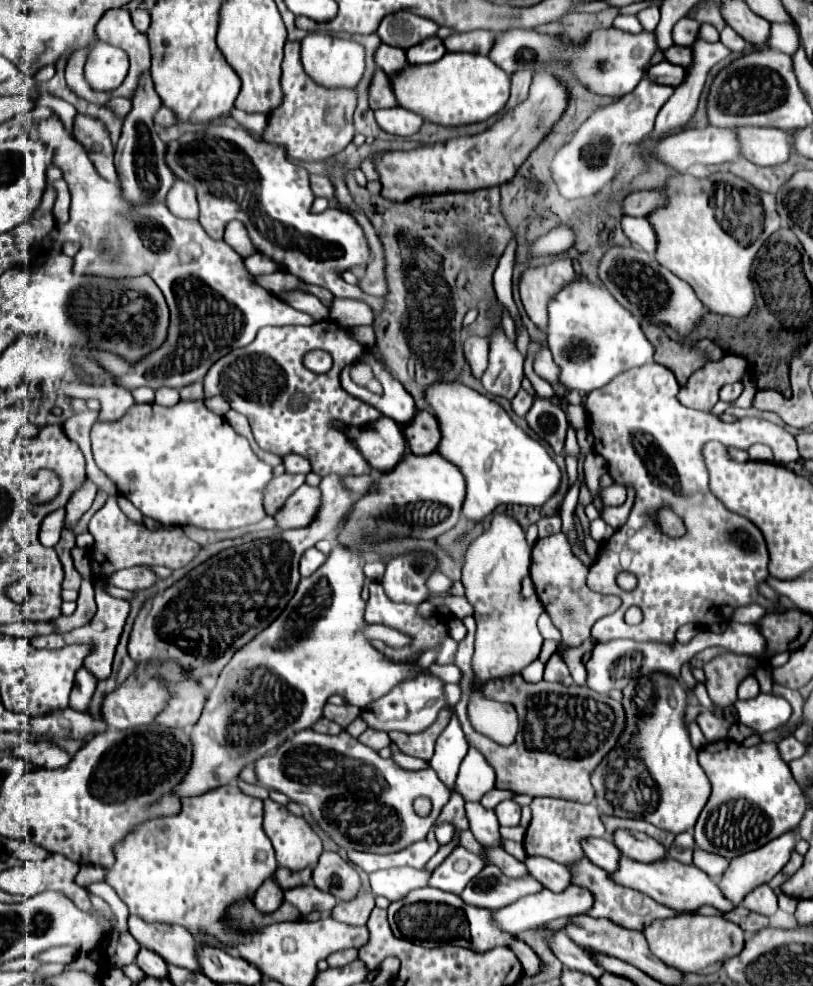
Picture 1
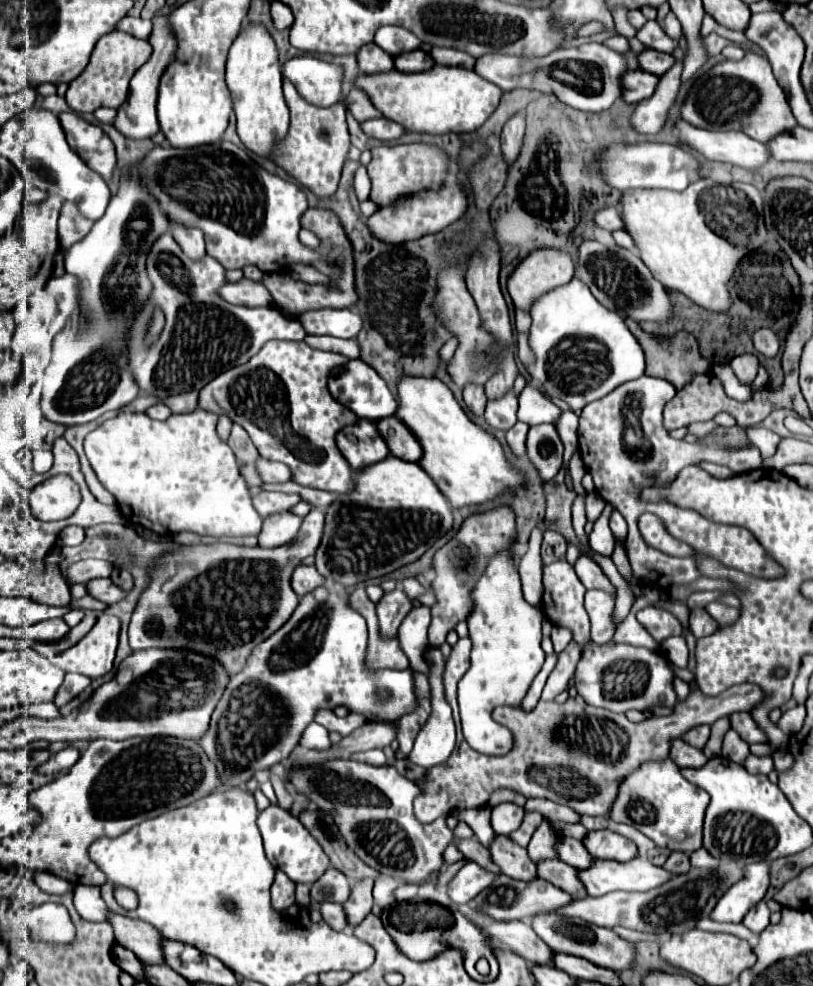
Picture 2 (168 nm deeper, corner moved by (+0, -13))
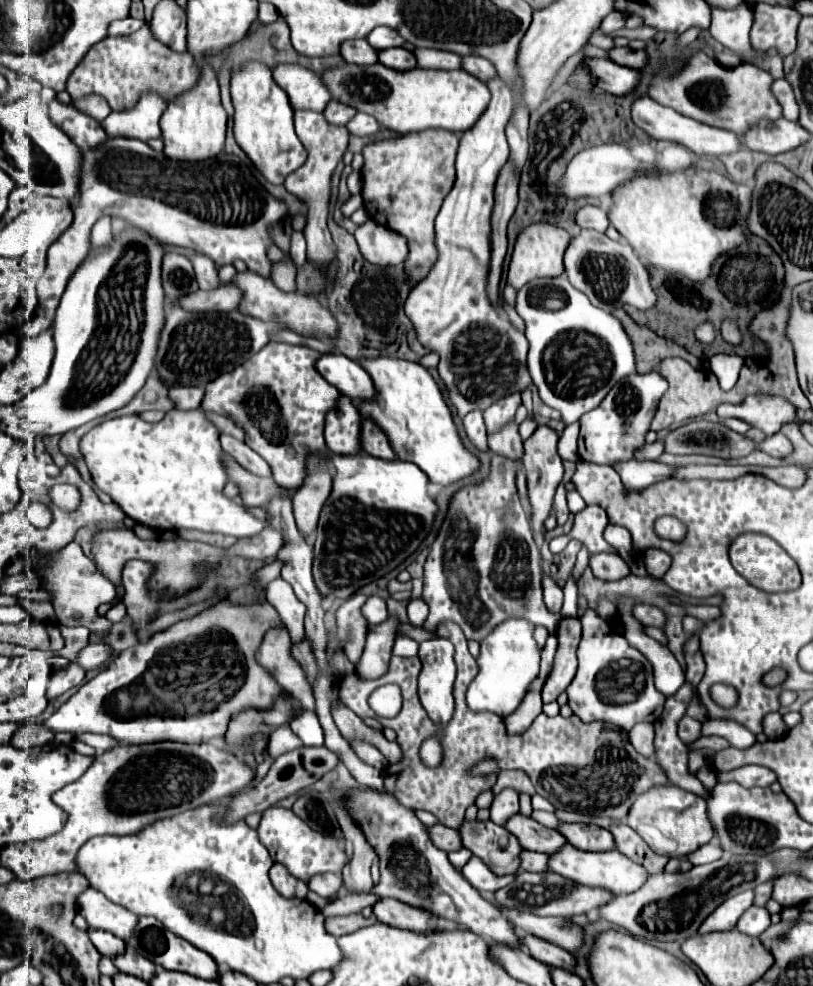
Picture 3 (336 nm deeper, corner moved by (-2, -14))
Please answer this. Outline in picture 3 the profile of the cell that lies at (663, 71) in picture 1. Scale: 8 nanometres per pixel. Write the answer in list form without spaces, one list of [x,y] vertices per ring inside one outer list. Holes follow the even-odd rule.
[[[583,58],[585,66],[593,70],[593,78],[597,78],[597,86],[609,94],[621,96],[635,88],[639,80],[639,72],[633,68],[617,66],[611,60],[605,58]]]

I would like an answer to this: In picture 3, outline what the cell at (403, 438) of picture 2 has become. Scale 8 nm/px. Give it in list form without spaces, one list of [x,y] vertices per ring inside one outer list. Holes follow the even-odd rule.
[[[371,418],[361,420],[361,444],[365,446],[365,452],[375,458],[381,458],[381,460],[395,458],[395,452],[391,450],[387,436]]]

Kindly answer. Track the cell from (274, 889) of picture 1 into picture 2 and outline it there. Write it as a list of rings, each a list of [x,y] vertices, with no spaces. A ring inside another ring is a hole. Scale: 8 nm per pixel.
[[[277,871],[275,881],[271,885],[271,905],[275,911],[285,911],[295,903],[295,883],[283,875],[283,871]],[[293,895],[293,901],[291,901]]]

